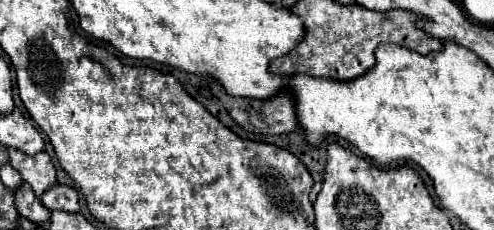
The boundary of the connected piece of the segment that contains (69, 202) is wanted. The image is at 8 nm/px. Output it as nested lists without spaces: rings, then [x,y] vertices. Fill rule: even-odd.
[[[56,184],[56,186],[48,188],[40,200],[48,210],[64,210],[64,212],[78,212],[80,210],[78,192],[66,184]]]

